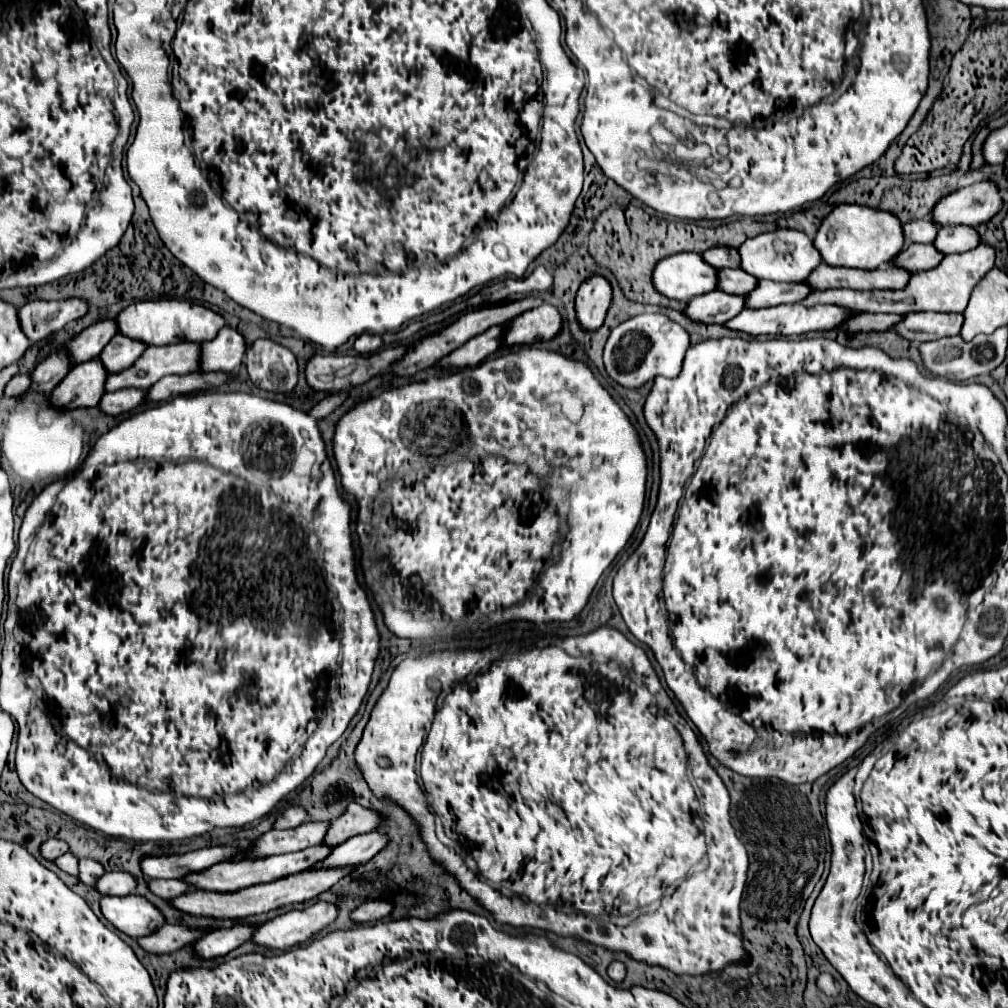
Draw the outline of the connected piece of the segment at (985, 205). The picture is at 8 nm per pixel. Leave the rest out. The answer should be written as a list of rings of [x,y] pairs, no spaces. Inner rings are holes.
[[[985,180],[973,186],[965,186],[941,198],[933,208],[933,220],[943,224],[967,224],[981,226],[989,222],[1003,208],[1003,196],[995,182]]]

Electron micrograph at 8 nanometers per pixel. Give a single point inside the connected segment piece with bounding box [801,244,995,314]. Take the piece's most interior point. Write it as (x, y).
(947, 288)

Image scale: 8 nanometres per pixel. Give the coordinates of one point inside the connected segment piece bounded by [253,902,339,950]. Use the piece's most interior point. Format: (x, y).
(295, 927)

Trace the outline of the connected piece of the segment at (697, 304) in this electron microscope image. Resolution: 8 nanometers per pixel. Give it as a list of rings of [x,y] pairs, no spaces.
[[[713,290],[709,294],[689,300],[687,316],[705,324],[725,324],[745,308],[745,296],[725,294],[723,290]]]

